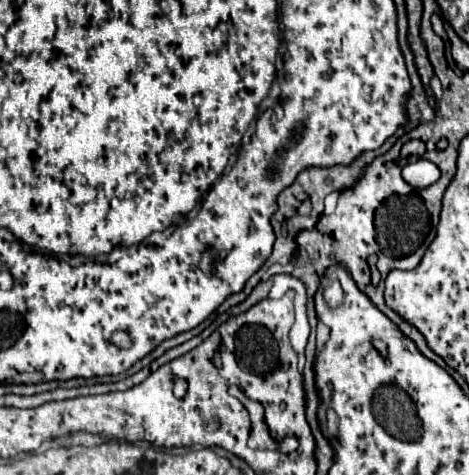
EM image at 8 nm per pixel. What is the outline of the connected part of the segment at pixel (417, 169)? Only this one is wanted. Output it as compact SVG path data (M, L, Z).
M420 158L420 162L402 168L402 178L414 188L424 188L440 178L440 170L436 170L436 166L430 160Z

